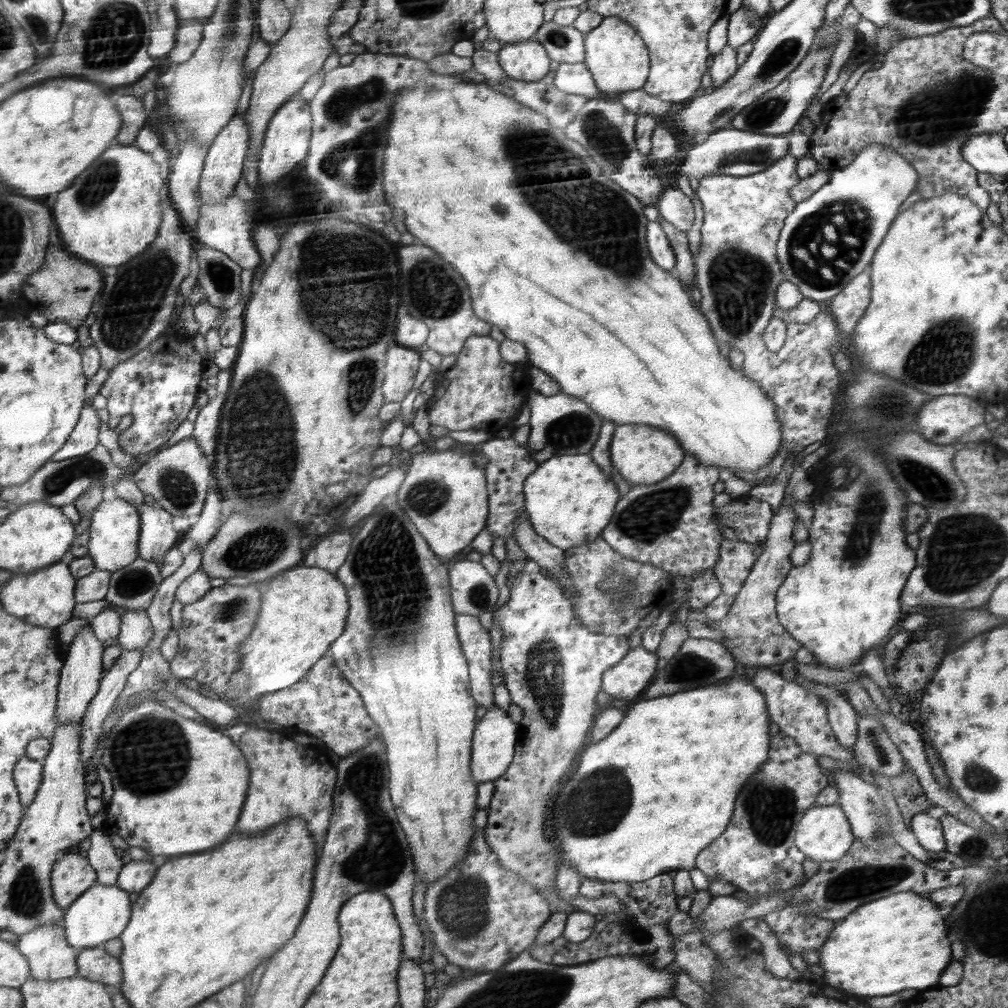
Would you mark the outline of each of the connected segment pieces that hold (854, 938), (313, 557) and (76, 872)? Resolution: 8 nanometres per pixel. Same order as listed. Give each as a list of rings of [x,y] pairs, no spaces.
[[[898,892],[868,902],[848,914],[838,924],[838,930],[830,934],[830,942],[822,946],[819,958],[819,966],[824,971],[824,986],[832,986],[862,998],[881,997],[899,993],[904,988],[934,986],[950,963],[950,942],[946,938],[946,926],[942,922],[942,916],[938,914],[936,902],[927,898],[926,894]]]
[[[346,531],[346,534],[332,533],[312,547],[306,554],[304,567],[317,567],[323,570],[335,573],[345,563],[345,559],[352,550],[352,537]]]
[[[64,853],[56,865],[52,875],[56,902],[62,908],[69,909],[85,892],[98,884],[99,874],[89,857],[84,858],[80,853]]]

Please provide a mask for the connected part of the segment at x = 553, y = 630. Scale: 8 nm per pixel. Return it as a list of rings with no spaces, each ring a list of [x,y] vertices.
[[[526,560],[524,568],[520,572],[514,574],[512,579],[506,580],[506,586],[510,590],[510,599],[498,610],[494,611],[493,621],[497,623],[500,628],[502,628],[502,640],[501,640],[501,651],[500,651],[500,662],[502,663],[502,672],[505,675],[505,684],[509,689],[509,695],[512,699],[512,704],[516,704],[522,707],[522,720],[520,720],[519,726],[519,742],[516,748],[516,756],[513,757],[513,762],[510,764],[507,773],[502,774],[494,781],[494,794],[492,796],[492,802],[490,802],[490,811],[488,813],[488,820],[485,829],[483,830],[486,838],[489,841],[489,845],[493,847],[496,851],[498,858],[505,865],[506,869],[514,871],[518,874],[518,877],[526,883],[534,886],[534,891],[536,894],[540,894],[542,898],[550,896],[554,892],[554,872],[556,872],[556,849],[558,849],[557,843],[554,842],[554,846],[550,846],[550,842],[546,844],[546,838],[544,838],[544,818],[546,818],[546,810],[553,810],[553,806],[548,808],[550,800],[554,794],[561,792],[560,782],[562,782],[562,776],[568,774],[568,768],[572,766],[572,760],[574,756],[580,752],[580,748],[584,746],[584,738],[590,730],[590,724],[592,724],[592,718],[594,718],[594,698],[596,694],[600,692],[600,678],[604,676],[610,668],[618,664],[629,652],[629,636],[614,637],[611,635],[602,635],[595,633],[592,629],[584,626],[576,615],[576,610],[573,608],[573,603],[565,596],[565,593],[558,586],[558,584],[549,577],[544,577],[540,573],[540,564],[536,563],[534,560]]]

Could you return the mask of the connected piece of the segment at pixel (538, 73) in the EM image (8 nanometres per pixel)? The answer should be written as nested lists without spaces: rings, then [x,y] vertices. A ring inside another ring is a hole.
[[[529,41],[505,44],[497,52],[502,70],[509,78],[524,82],[536,82],[548,72],[549,54],[540,42]]]

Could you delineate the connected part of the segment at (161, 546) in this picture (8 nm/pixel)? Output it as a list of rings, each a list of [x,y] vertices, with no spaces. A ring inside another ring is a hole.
[[[147,502],[139,511],[142,520],[141,557],[162,564],[165,556],[181,542],[183,534],[174,528],[173,514],[156,503]]]

